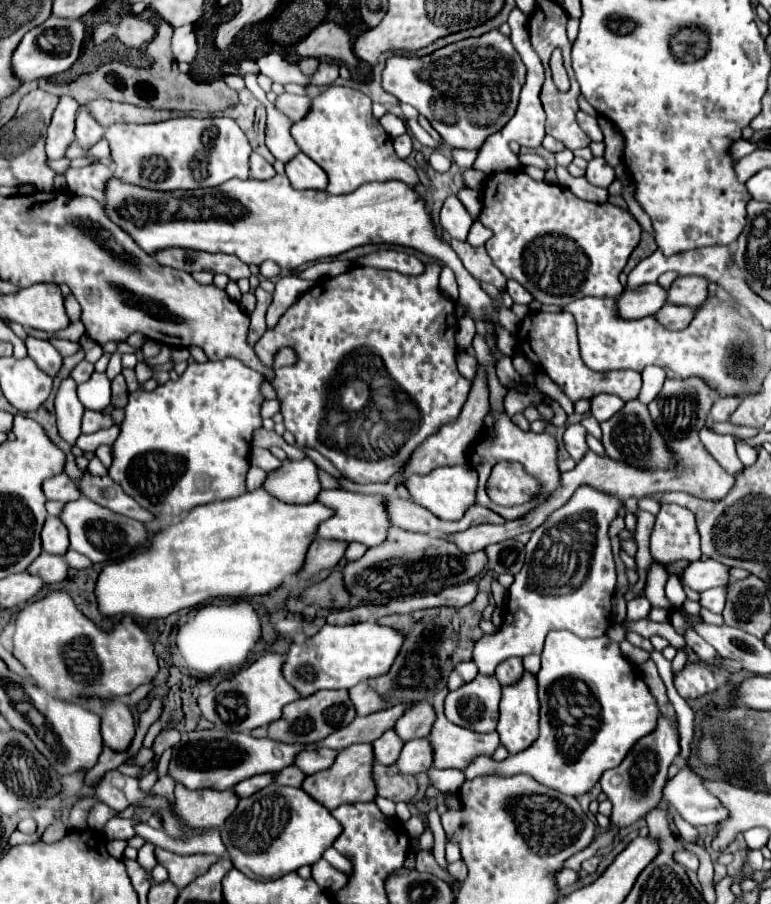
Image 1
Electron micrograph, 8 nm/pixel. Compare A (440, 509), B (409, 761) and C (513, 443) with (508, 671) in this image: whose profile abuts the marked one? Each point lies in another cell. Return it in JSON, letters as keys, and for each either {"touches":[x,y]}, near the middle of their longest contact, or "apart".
{"A":"apart","B":"apart","C":"apart"}

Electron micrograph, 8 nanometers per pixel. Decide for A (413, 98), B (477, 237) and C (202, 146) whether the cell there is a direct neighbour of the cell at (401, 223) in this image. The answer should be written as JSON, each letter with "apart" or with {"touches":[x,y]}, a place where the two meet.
{"A":"apart","B":"apart","C":{"touches":[177,189]}}

